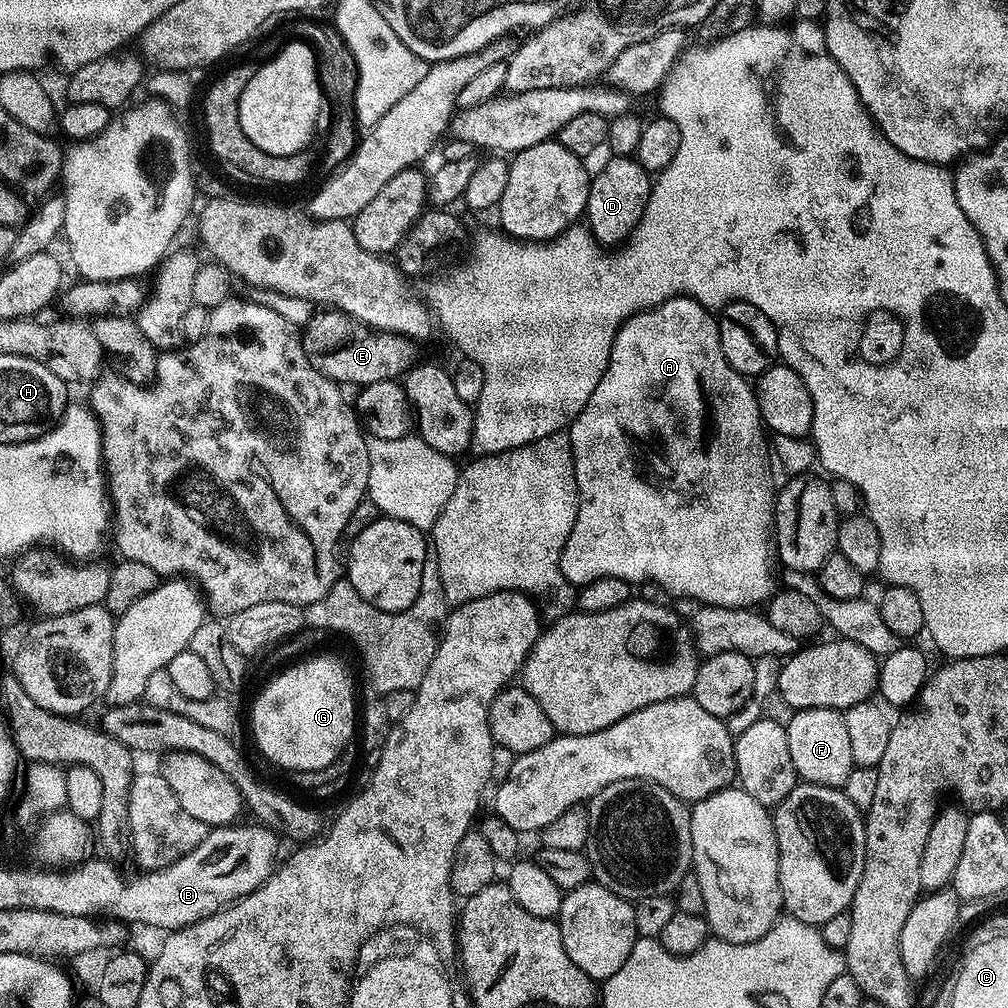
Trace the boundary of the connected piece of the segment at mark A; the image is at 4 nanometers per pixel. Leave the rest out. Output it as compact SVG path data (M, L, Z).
M676 296L673 300L668 300L665 304L660 304L656 308L649 308L647 312L639 312L637 316L630 317L625 324L620 325L618 334L612 343L610 358L598 386L594 386L594 394L590 394L590 402L582 406L580 413L572 420L570 427L566 432L570 446L572 447L572 461L574 462L574 478L576 479L576 489L580 495L578 502L578 518L574 522L574 530L570 530L570 538L566 538L566 546L562 550L560 559L560 569L564 575L565 581L569 585L583 586L592 584L602 578L618 578L629 582L647 582L657 584L665 593L673 592L676 596L685 596L688 600L700 600L701 605L711 606L714 608L746 608L751 609L753 606L760 606L773 595L772 588L772 560L774 564L774 483L772 480L771 466L773 461L768 458L768 444L764 441L766 429L760 419L758 402L753 385L749 383L740 373L735 372L726 362L722 354L722 342L720 341L720 325L717 317L709 309L704 308L697 300L691 300L689 296Z

